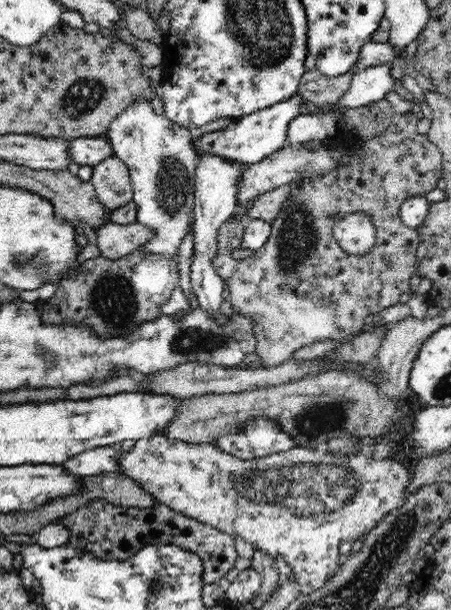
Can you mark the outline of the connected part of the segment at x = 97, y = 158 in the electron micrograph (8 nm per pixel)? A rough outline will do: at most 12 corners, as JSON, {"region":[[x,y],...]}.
{"region":[[104,138],[68,140],[71,161],[96,166],[115,156]]}

